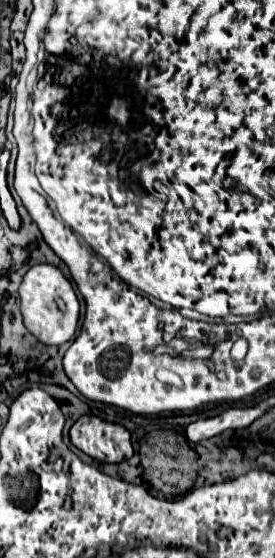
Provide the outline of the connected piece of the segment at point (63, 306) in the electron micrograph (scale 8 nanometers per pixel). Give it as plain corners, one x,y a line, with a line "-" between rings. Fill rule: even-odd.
50,264
32,266
26,272
18,294
20,294
20,310
24,316
24,326
42,344
62,346
74,338
76,326
78,326
80,304
70,282
64,278
64,274
56,266
50,266

